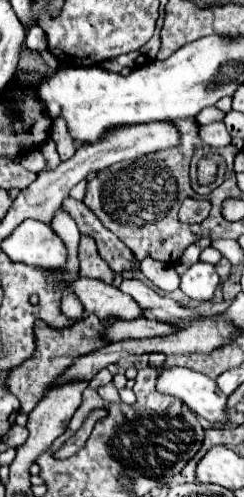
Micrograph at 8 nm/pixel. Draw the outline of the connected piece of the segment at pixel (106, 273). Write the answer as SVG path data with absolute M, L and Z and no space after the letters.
M92 237L80 239L80 273L90 279L102 279L108 285L114 281L114 271L98 255L98 249L96 249L96 243L92 241Z

